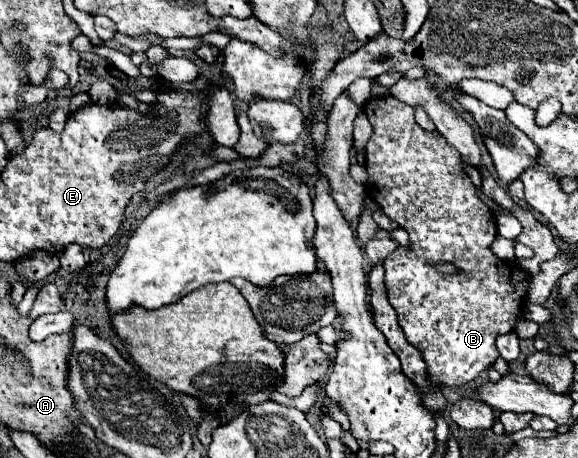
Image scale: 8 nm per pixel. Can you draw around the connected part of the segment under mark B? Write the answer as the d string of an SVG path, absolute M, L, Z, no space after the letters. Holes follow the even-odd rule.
M391 94L383 98L369 98L363 104L363 112L373 126L373 134L365 148L365 168L369 174L365 194L409 234L411 242L409 248L399 246L383 262L389 304L397 312L397 320L407 342L423 354L429 378L439 380L445 386L463 386L475 380L499 358L495 338L515 330L529 290L529 272L525 272L517 262L505 262L493 254L491 244L497 236L495 216L477 196L477 188L463 170L465 162L461 154L451 148L437 130L423 130L413 120L413 108ZM439 262L451 262L459 274L437 272L435 264Z

